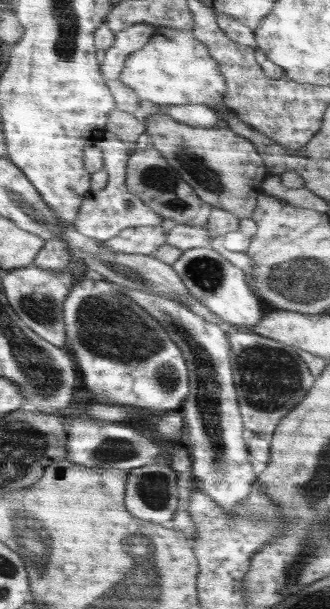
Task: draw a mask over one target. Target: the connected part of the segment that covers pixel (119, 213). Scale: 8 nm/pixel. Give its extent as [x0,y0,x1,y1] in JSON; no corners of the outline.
[74,133,177,241]

